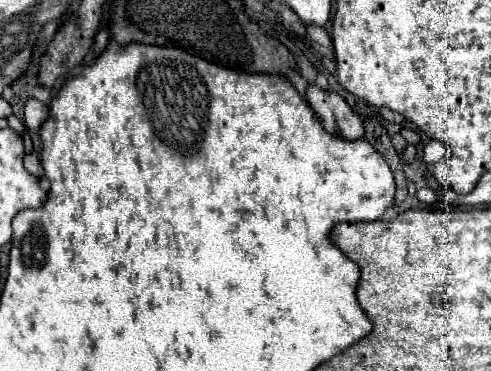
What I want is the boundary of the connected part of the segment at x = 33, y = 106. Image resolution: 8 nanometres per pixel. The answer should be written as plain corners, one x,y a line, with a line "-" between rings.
30,99
24,109
26,127
30,131
38,131
46,119
48,119
48,103
42,103
38,99

